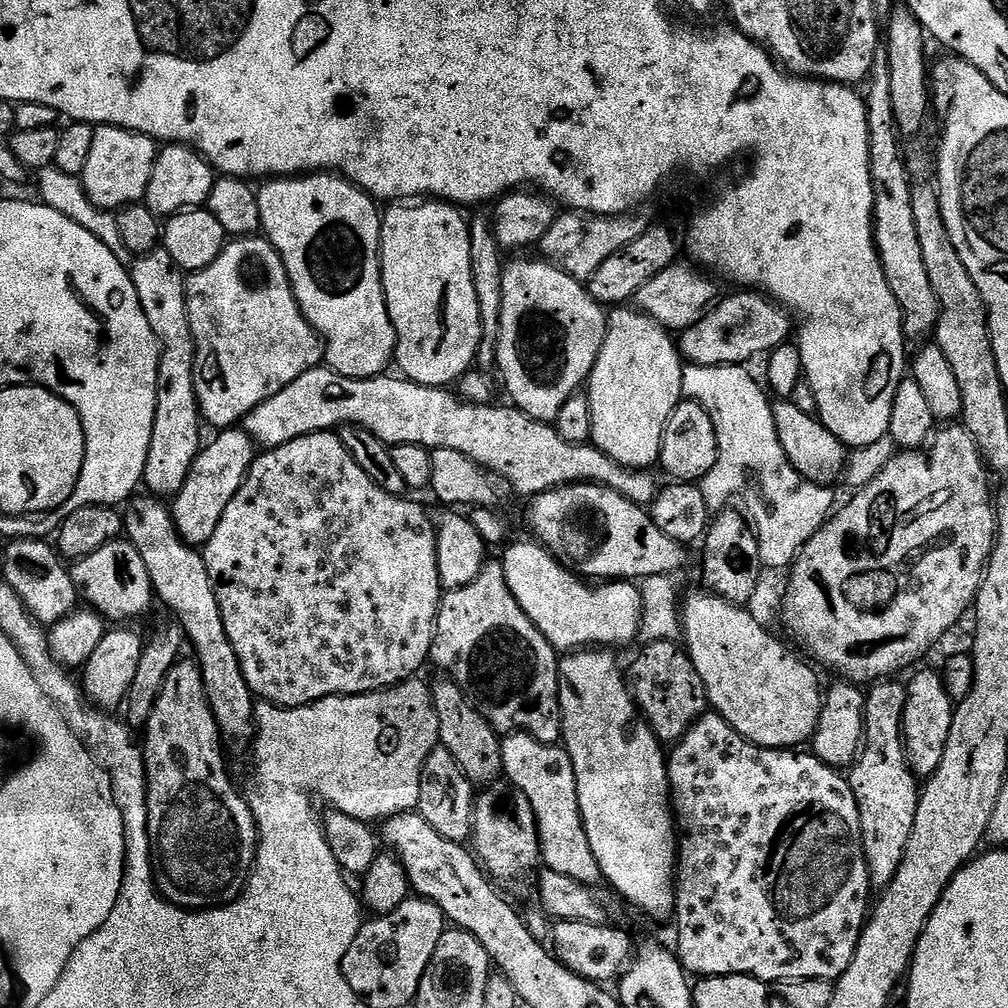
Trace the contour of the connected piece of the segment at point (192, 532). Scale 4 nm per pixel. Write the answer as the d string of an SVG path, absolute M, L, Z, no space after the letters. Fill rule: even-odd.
M243 430L221 431L216 434L216 437L209 444L207 441L201 447L200 453L196 456L194 466L182 486L182 490L176 493L170 504L174 526L186 543L193 546L203 546L207 544L210 538L214 538L214 530L218 530L218 522L222 522L222 514L226 510L226 506L230 506L230 498L234 498L234 494L238 494L238 490L242 486L242 482L257 455L257 445L253 443L249 434Z

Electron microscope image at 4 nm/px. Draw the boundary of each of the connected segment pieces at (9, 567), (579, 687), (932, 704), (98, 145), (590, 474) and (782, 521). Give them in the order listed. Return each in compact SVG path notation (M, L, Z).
M47 539L10 540L4 552L3 583L12 587L20 596L25 610L40 626L57 624L61 618L70 615L78 604L72 573L59 551L53 545L51 548L48 543Z
M576 650L565 655L560 660L560 719L562 721L562 744L568 749L570 758L574 762L574 774L578 786L578 806L580 817L584 820L586 838L590 842L590 850L594 850L594 858L600 867L600 875L605 881L612 883L612 888L620 896L625 896L636 908L649 912L652 916L671 917L676 911L676 890L674 877L676 874L676 822L672 815L672 802L668 786L668 766L666 752L662 749L661 741L652 733L652 727L640 714L636 701L632 699L632 693L625 677L616 669L616 660L608 650Z
M939 671L911 673L912 681L907 681L908 697L904 711L904 750L908 754L908 764L917 777L927 778L938 770L942 762L942 750L946 750L946 738L950 738L950 722L954 702L942 686Z
M113 124L99 125L82 177L86 194L97 207L107 210L119 210L127 204L143 201L157 151L157 141L151 136L115 128Z
M389 374L370 377L370 384L350 384L346 382L346 390L372 390L372 406L386 406L386 416L390 416L390 424L398 424L398 440L414 445L422 445L426 449L442 448L464 452L466 458L478 462L488 469L493 476L499 478L505 485L516 492L521 492L525 498L542 494L551 488L560 488L564 484L601 484L641 506L651 505L658 491L658 483L651 471L642 468L627 468L615 464L601 448L589 442L575 444L566 442L562 434L558 434L551 423L530 418L515 406L496 408L495 403L470 404L455 391L444 388L426 387L416 384L407 378L394 378Z
M688 364L682 374L682 390L684 391L683 399L698 402L706 410L706 414L710 414L710 422L714 422L714 430L718 438L718 462L714 462L714 470L710 470L710 474L706 474L704 479L699 481L700 489L704 492L706 498L706 506L709 513L715 514L724 511L733 503L732 499L737 496L744 505L743 511L746 513L747 519L750 521L758 538L758 550L760 551L760 560L765 569L768 568L784 568L787 569L792 561L796 559L796 555L806 546L806 542L810 542L810 538L816 533L823 524L833 515L832 508L832 491L831 487L815 484L806 478L802 478L802 474L798 474L798 470L794 470L794 466L790 466L790 458L786 458L786 450L782 450L780 439L778 438L778 430L774 426L774 414L772 413L773 401L770 399L769 393L766 391L765 385L760 384L754 377L748 373L747 367L739 364L719 364L718 366L698 366L697 364Z

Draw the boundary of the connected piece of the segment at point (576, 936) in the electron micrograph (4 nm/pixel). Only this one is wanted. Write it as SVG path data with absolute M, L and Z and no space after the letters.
M555 921L550 928L551 951L561 964L582 979L601 986L607 985L607 980L615 981L627 969L634 956L631 938L620 929L612 927L611 923Z

